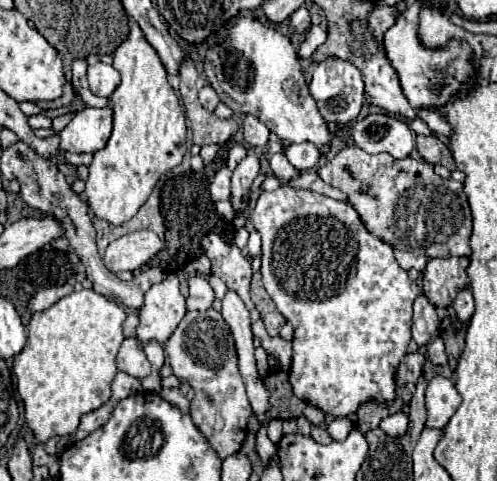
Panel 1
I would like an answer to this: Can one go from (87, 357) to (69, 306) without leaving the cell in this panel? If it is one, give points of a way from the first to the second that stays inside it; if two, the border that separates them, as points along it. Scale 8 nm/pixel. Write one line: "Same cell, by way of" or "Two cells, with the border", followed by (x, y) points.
Same cell, by way of (76, 333)

